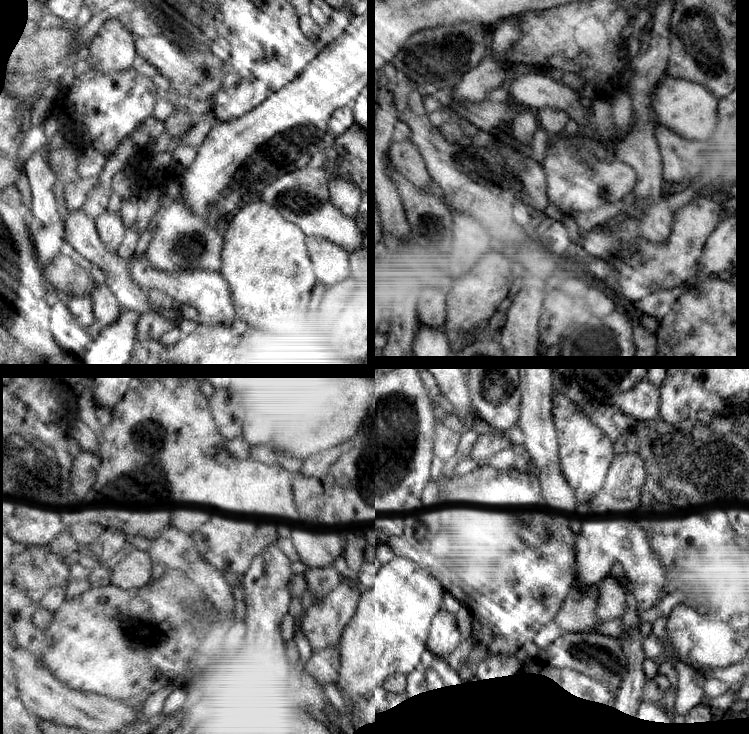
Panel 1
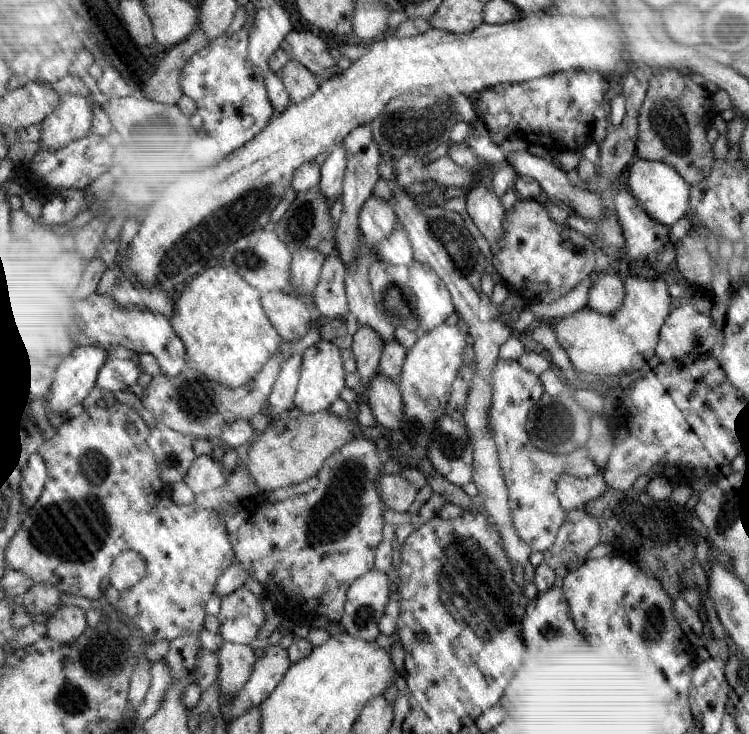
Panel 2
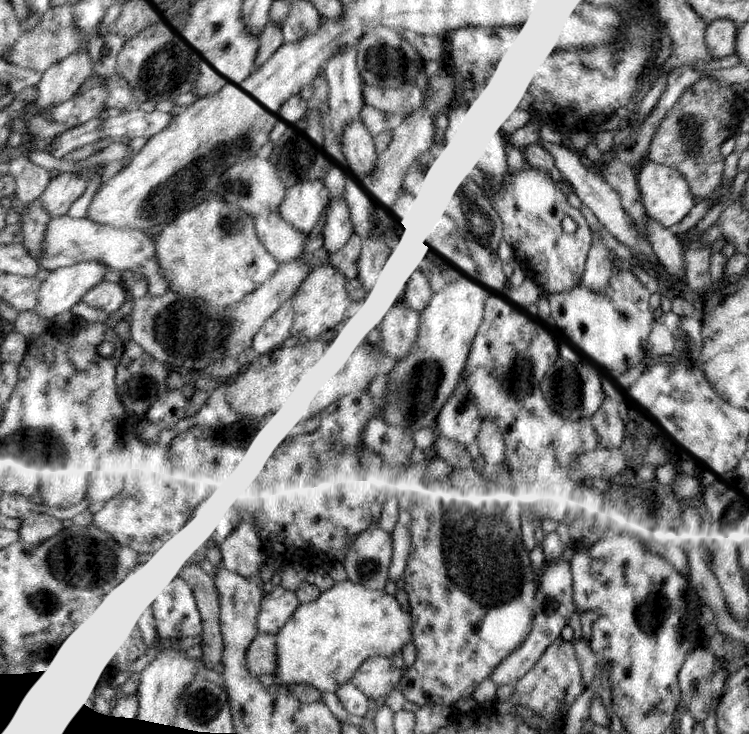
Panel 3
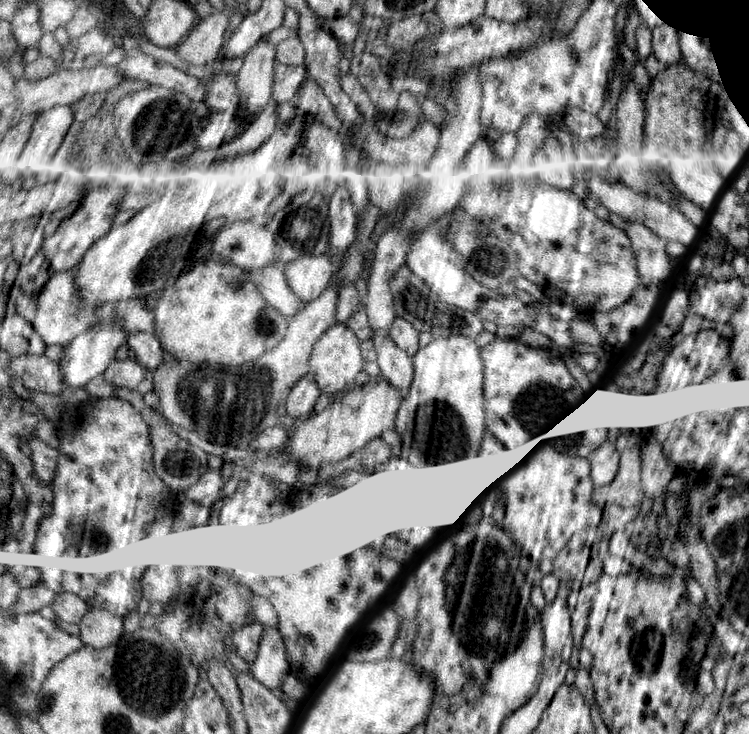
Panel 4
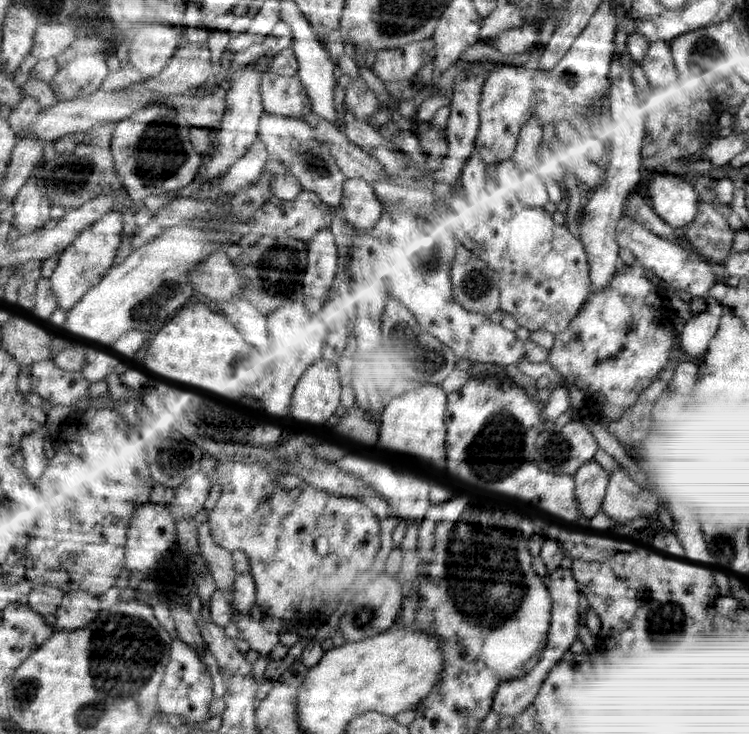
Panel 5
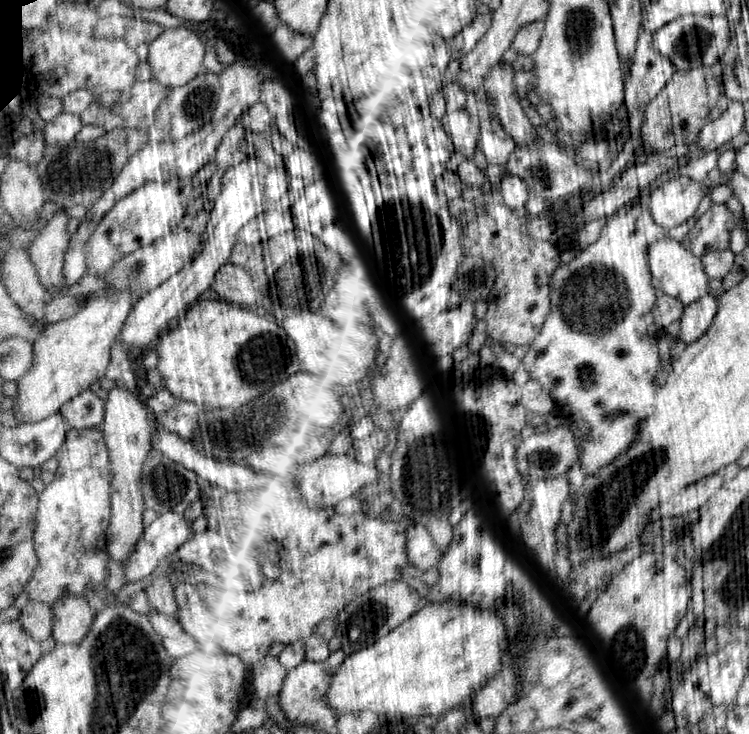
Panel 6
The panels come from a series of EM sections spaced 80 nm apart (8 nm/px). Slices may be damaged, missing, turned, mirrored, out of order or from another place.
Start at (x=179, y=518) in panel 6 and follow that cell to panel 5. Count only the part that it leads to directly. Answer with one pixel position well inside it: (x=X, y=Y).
(x=189, y=501)

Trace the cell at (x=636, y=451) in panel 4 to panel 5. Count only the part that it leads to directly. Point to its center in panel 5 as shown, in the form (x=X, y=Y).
(x=626, y=503)

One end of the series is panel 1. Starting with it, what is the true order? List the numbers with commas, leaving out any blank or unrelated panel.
1, 2, 3, 4, 5, 6

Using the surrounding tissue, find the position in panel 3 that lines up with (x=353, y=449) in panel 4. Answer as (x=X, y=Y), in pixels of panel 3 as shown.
(x=326, y=406)

